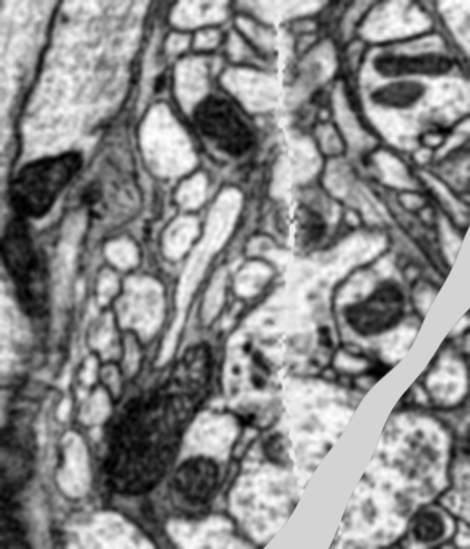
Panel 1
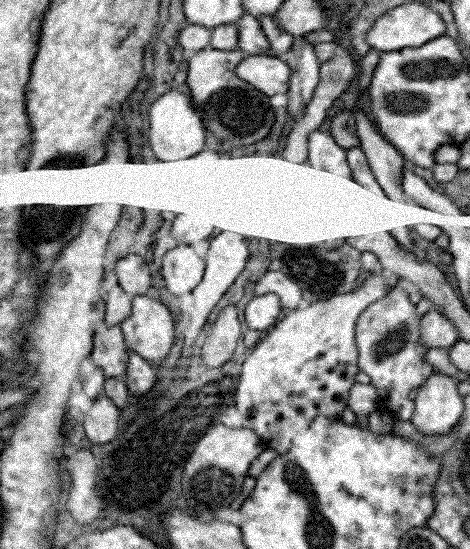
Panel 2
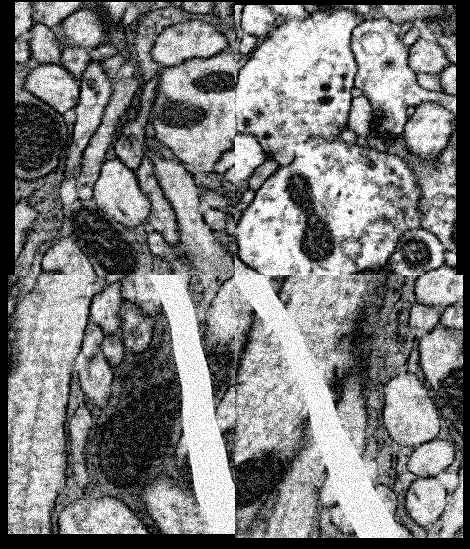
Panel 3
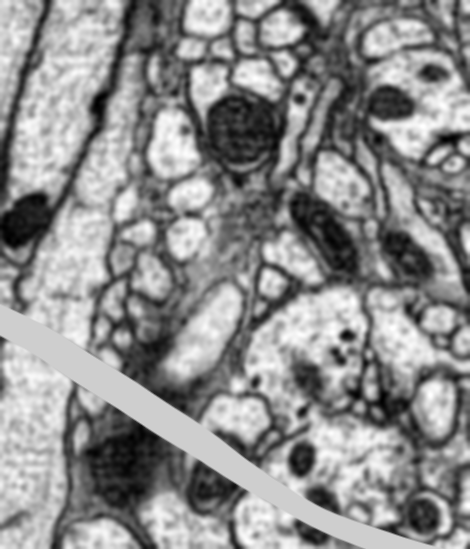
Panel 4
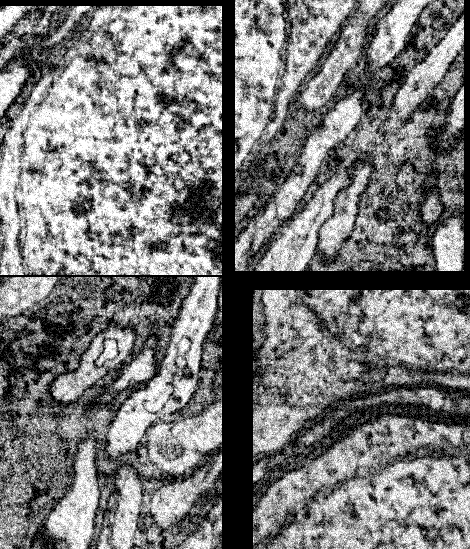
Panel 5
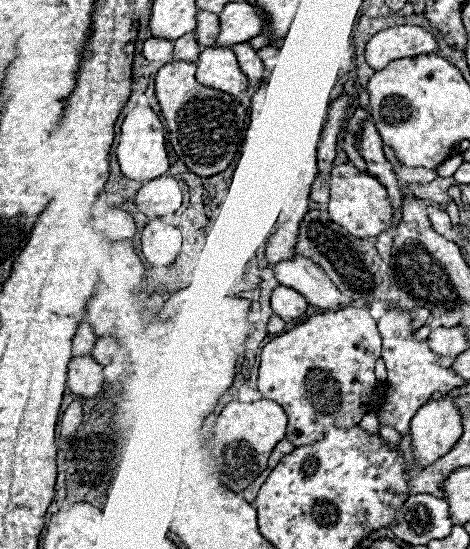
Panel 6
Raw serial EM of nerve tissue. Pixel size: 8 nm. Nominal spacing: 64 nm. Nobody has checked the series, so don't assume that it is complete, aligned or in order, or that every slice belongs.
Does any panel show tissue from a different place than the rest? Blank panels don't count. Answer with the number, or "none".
5

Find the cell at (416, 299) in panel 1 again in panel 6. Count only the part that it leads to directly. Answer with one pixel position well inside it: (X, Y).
(447, 342)

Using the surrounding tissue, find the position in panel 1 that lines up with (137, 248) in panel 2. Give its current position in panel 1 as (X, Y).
(127, 224)

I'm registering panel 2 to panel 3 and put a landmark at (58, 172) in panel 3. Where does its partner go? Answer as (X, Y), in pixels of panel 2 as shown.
(269, 142)

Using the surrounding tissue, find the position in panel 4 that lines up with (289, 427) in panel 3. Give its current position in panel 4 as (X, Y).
(76, 152)

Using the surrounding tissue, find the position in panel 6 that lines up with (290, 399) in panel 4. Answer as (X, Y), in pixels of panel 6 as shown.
(304, 407)

